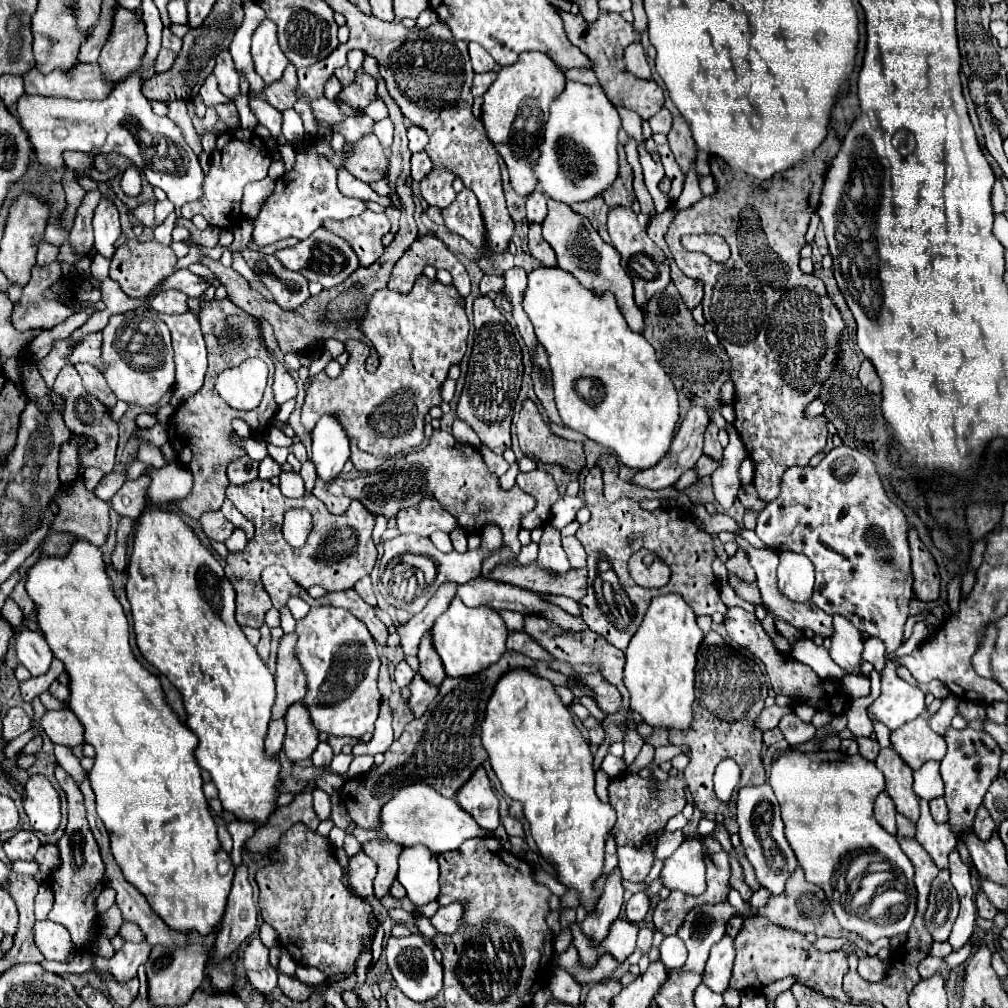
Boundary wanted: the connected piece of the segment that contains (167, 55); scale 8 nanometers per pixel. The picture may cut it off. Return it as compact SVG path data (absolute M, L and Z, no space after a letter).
M161 48L155 62L155 72L167 72L173 66L173 62L175 62L175 54L167 48Z

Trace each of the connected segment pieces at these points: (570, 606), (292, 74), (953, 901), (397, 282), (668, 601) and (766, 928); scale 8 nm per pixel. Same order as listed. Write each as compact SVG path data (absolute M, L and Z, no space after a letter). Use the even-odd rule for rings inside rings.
M545 594L542 598L574 616L581 616L578 602L564 595Z
M289 62L279 82L265 84L261 94L255 94L255 92L249 90L249 98L261 98L277 110L287 110L287 108L293 108L293 104L297 102L297 98L293 94L295 84L297 84L297 68Z
M941 870L935 882L931 884L929 906L925 912L925 926L935 940L945 942L951 934L953 922L959 914L959 898L955 888L949 882L949 870Z
M421 236L405 250L405 254L397 260L391 272L389 288L403 294L409 292L413 288L415 278L423 272L425 264L449 270L459 294L469 294L469 274L465 266L435 236Z
M663 594L655 596L645 612L643 624L635 632L625 650L627 664L625 664L625 686L631 692L631 710L639 712L645 724L653 728L681 728L687 730L693 720L691 704L695 700L695 664L697 664L697 650L703 642L703 632L697 626L697 616L693 608L679 596L679 594Z
M750 919L750 924L743 924L743 930L735 938L735 950L737 958L733 964L733 976L731 976L731 988L733 990L759 990L771 982L783 980L793 976L803 986L809 986L811 990L821 992L827 998L847 1002L849 996L843 992L843 976L849 970L849 952L819 952L813 944L805 940L799 932L791 932L767 919Z

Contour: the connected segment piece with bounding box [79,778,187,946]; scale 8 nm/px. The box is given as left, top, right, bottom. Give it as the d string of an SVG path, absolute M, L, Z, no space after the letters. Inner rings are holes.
M85 778L85 780L79 784L79 788L81 788L83 796L85 796L87 820L89 820L91 832L93 832L93 836L95 836L99 848L101 848L101 856L103 856L103 862L105 862L105 868L107 868L107 870L105 870L105 882L107 882L107 886L111 886L111 888L117 892L117 906L119 906L119 910L121 910L121 914L123 914L123 920L125 920L125 922L135 922L135 924L143 930L145 940L147 940L149 944L161 944L161 946L185 946L185 944L187 944L187 936L185 936L185 934L179 934L179 932L175 932L175 930L171 930L171 928L169 928L169 926L167 926L167 924L165 924L165 922L163 922L163 920L161 920L161 918L149 908L145 896L143 896L133 884L129 884L129 882L125 880L125 876L121 874L119 864L115 862L115 858L113 858L113 854L111 854L111 850L109 850L109 834L107 834L103 822L99 820L99 816L97 816L97 812L95 812L95 796L93 796L93 790L91 790L89 780Z

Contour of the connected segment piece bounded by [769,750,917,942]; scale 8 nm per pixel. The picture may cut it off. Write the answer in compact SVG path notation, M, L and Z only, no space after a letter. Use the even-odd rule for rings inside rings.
M823 750L815 754L791 752L771 764L769 784L773 786L775 796L781 804L785 836L795 852L797 862L803 868L805 878L817 884L825 892L839 924L845 930L861 934L869 942L875 942L883 936L891 938L897 934L907 934L913 916L917 912L913 864L901 850L897 838L889 832L883 832L883 828L879 828L877 820L873 818L873 802L877 794L885 790L885 778L877 770L877 766L869 760L863 760L863 756L859 754L849 756L843 752L823 752ZM849 850L873 850L905 874L909 894L907 894L907 908L903 908L903 914L885 920L873 920L855 916L843 908L833 886L833 876L841 856L847 854Z

